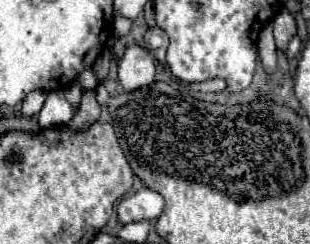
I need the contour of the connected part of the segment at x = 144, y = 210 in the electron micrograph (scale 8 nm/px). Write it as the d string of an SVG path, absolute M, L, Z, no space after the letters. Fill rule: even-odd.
M142 187L132 197L126 197L118 205L118 221L134 223L142 219L158 219L164 209L164 197L148 187Z

